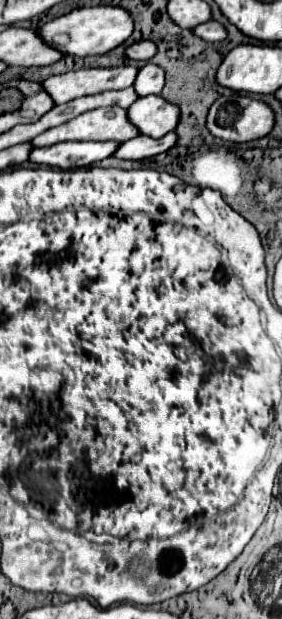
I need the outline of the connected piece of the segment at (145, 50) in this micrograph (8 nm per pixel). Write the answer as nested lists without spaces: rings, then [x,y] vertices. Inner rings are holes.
[[[141,40],[141,42],[135,42],[133,46],[129,46],[125,54],[127,54],[131,60],[147,62],[147,60],[151,60],[151,58],[157,54],[157,46],[151,44],[151,40]]]

